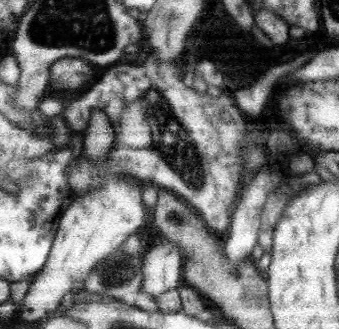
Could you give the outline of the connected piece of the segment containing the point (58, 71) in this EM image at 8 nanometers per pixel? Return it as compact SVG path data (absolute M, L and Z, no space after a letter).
M65 57L52 63L50 69L49 92L61 94L61 91L77 91L85 85L91 85L95 71L79 58Z

